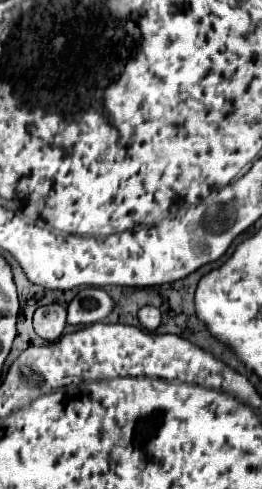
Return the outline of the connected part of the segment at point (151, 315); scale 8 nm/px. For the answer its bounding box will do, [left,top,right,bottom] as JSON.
[139,307,161,331]

